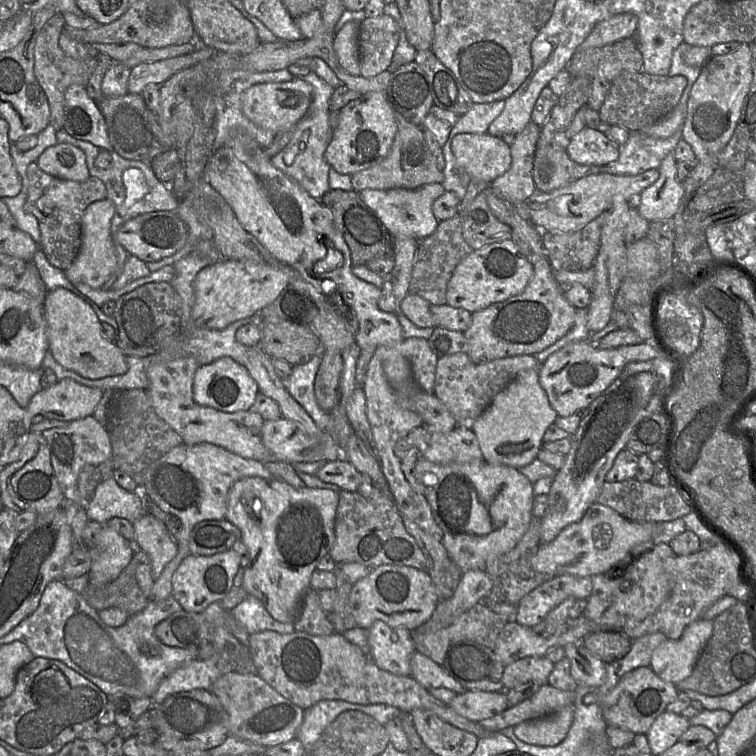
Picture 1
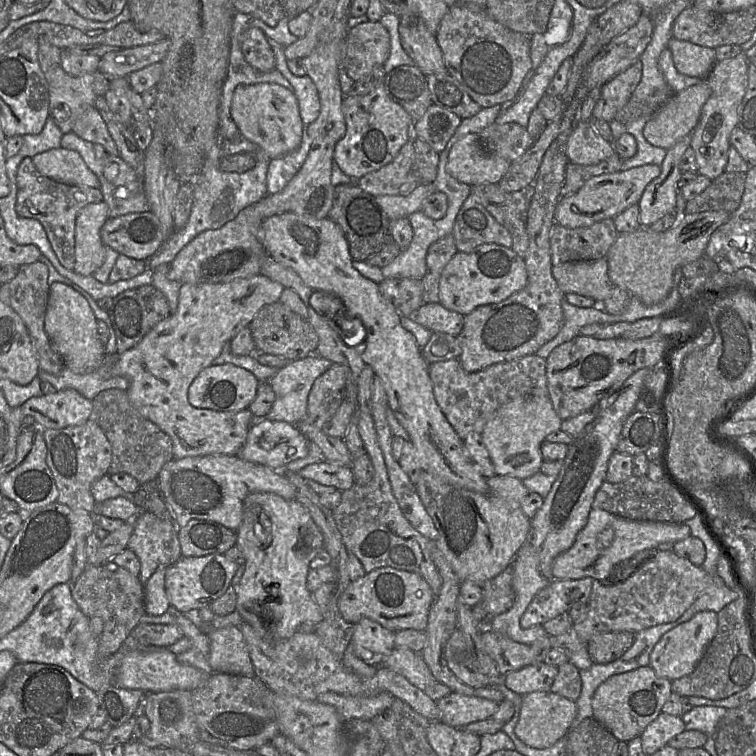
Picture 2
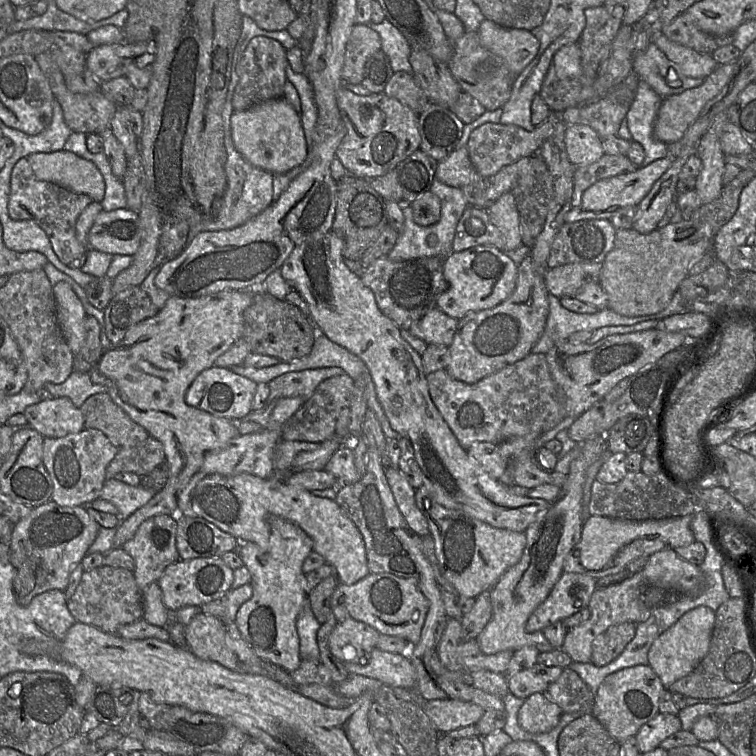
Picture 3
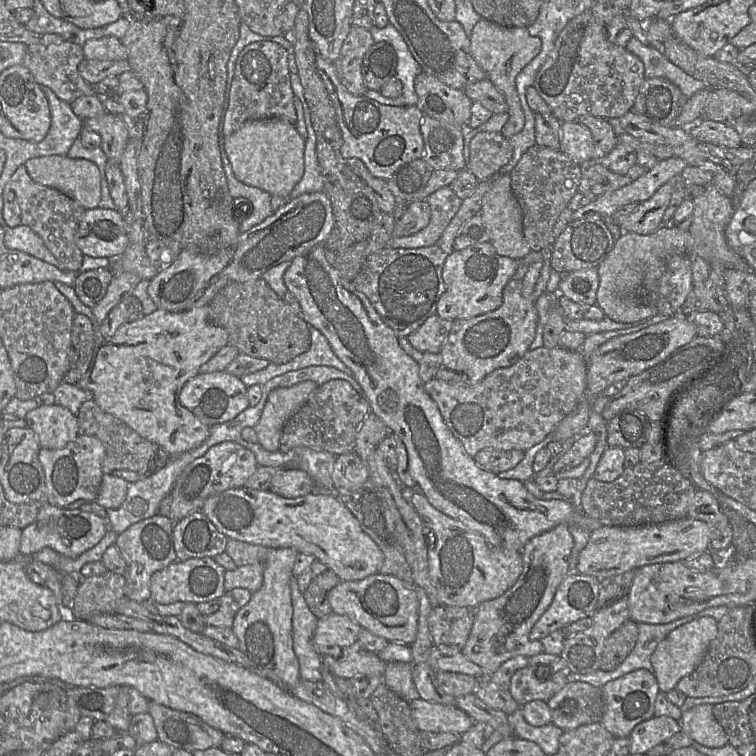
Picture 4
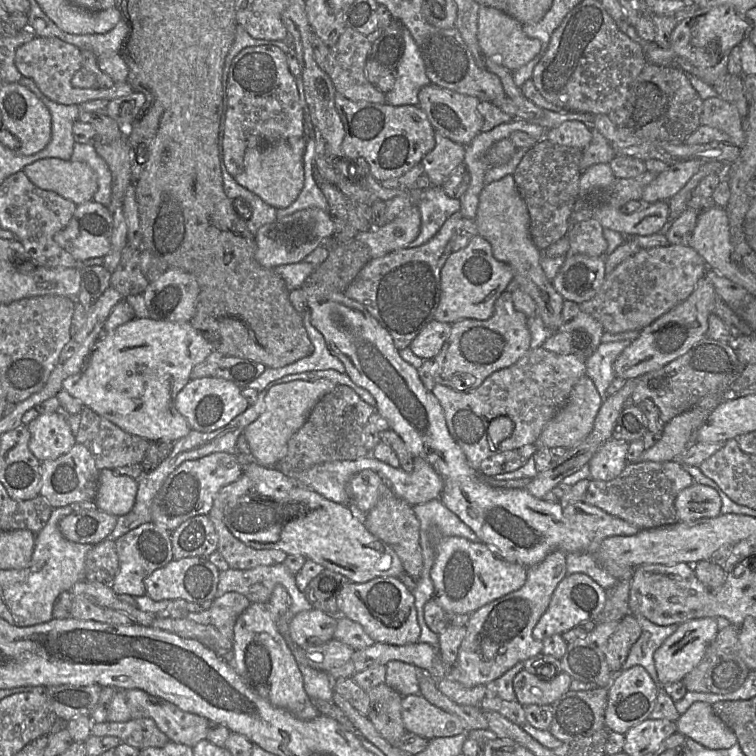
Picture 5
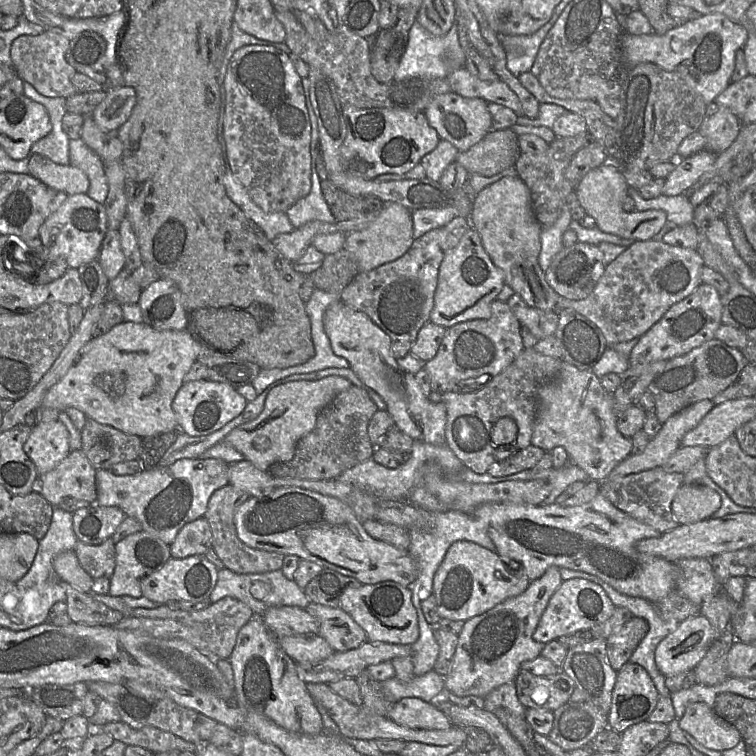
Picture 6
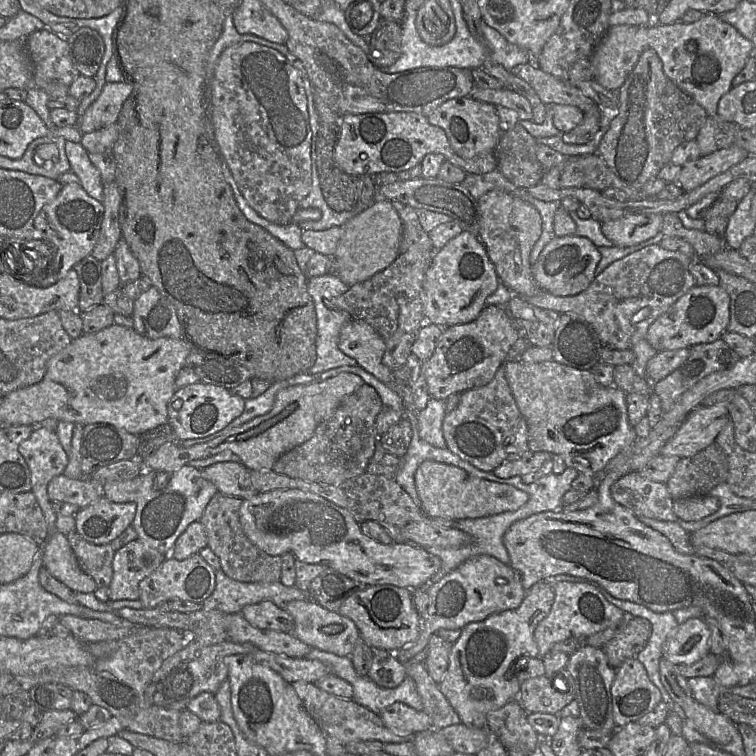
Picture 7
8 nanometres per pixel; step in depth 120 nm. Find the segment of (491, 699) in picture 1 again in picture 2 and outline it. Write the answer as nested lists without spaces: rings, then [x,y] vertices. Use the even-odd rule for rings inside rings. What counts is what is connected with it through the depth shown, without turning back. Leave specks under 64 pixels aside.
[[[451,692],[437,700],[436,705],[439,709],[438,721],[454,728],[461,728],[492,717],[499,704],[481,697]]]

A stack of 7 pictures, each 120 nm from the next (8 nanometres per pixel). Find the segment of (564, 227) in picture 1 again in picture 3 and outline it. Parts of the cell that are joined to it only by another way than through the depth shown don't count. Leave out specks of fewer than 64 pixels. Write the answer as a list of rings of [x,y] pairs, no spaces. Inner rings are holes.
[[[666,157],[654,160],[650,164],[639,167],[636,171],[602,179],[585,190],[579,205],[571,207],[565,215],[565,223],[582,219],[610,219],[620,208],[636,205],[649,193],[654,183],[668,170],[673,158]]]

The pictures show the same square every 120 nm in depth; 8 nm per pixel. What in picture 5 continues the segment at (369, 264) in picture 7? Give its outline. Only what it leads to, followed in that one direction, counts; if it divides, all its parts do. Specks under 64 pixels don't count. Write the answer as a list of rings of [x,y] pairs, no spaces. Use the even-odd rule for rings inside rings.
[[[417,205],[404,208],[393,220],[380,227],[361,232],[356,237],[365,244],[371,258],[407,248],[419,235],[421,214]]]

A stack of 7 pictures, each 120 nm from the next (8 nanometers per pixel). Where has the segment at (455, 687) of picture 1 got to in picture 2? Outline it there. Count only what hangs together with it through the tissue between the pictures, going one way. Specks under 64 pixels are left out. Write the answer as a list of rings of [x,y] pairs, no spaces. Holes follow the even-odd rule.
[[[395,648],[377,667],[387,667],[401,674],[422,691],[437,682],[421,653],[414,652],[408,648]]]

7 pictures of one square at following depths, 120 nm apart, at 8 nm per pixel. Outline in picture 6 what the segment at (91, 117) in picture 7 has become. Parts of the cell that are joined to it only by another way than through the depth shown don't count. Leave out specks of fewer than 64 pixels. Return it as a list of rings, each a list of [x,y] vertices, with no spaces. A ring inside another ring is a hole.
[[[126,85],[105,88],[106,97],[95,108],[92,117],[104,132],[117,132],[132,113],[137,100],[136,91]]]

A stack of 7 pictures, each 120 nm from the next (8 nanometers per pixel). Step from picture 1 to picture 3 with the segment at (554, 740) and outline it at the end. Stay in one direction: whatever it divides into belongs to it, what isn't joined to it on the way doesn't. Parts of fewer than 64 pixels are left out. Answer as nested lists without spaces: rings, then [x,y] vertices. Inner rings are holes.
[[[534,693],[526,698],[518,712],[519,726],[532,734],[551,731],[559,723],[562,709],[545,693]]]

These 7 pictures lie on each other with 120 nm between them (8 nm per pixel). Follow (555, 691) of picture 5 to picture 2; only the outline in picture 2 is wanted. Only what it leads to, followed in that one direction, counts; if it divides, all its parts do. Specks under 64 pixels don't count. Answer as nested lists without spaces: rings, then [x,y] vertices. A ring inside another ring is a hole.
[[[544,662],[529,664],[503,676],[503,684],[513,692],[524,696],[536,691],[549,691],[558,668]]]

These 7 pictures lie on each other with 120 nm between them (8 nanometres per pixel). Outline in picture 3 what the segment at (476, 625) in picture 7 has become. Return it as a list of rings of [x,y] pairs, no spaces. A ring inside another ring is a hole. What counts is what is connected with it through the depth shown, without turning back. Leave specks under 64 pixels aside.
[[[608,433],[591,436],[578,443],[579,455],[571,461],[567,479],[558,497],[547,509],[539,512],[525,531],[526,546],[521,559],[510,567],[490,590],[492,617],[476,640],[485,654],[501,651],[517,651],[523,647],[535,647],[540,653],[555,648],[542,631],[528,633],[526,622],[533,611],[547,598],[563,573],[563,564],[574,546],[580,541],[583,521],[581,518],[583,486],[587,469],[603,454],[608,455]]]

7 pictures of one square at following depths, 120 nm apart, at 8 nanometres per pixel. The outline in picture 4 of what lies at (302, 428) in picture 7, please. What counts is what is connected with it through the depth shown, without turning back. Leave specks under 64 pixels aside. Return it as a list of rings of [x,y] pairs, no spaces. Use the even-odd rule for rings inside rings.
[[[303,381],[269,392],[259,422],[254,426],[258,443],[268,451],[279,450],[282,430],[287,420],[307,401],[318,385]]]

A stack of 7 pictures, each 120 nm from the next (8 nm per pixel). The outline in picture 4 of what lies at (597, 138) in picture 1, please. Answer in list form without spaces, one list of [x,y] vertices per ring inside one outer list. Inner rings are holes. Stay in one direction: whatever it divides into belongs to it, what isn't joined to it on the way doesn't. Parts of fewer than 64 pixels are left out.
[[[578,121],[562,122],[560,150],[579,165],[592,162],[594,144],[590,130]]]

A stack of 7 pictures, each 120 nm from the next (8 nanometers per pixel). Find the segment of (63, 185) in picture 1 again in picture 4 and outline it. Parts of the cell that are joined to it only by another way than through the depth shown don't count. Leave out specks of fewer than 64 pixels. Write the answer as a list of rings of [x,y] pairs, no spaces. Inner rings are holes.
[[[21,165],[12,174],[3,190],[3,210],[2,215],[9,227],[25,225],[31,228],[44,242],[45,246],[61,262],[66,270],[78,273],[84,258],[84,254],[75,242],[82,215],[86,209],[78,202],[68,197],[61,191],[35,182],[28,174],[26,167]]]

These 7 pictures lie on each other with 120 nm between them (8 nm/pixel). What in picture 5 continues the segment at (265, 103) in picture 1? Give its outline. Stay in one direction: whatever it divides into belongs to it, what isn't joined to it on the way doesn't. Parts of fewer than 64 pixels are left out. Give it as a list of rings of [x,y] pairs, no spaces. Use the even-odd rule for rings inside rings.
[[[249,138],[243,169],[233,178],[274,208],[286,208],[297,199],[304,186],[303,155],[294,152],[285,141],[266,144],[259,138]]]

